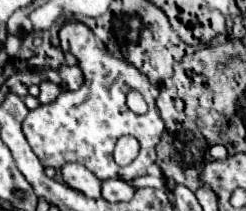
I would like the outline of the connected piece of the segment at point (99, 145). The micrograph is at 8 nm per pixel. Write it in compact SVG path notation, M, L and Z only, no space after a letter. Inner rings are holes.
M69 20L59 30L61 48L71 52L79 60L79 68L83 70L85 82L79 90L63 90L55 102L39 104L35 110L27 114L23 120L23 134L31 144L33 152L41 160L43 166L53 166L59 170L65 162L79 162L87 166L99 180L107 178L135 178L147 174L147 168L155 162L155 146L161 140L165 130L165 122L151 102L147 114L137 116L125 104L127 82L117 72L117 58L113 58L95 38L89 26L77 20ZM121 136L133 136L139 140L141 150L139 156L129 166L117 166L113 160L115 142Z

